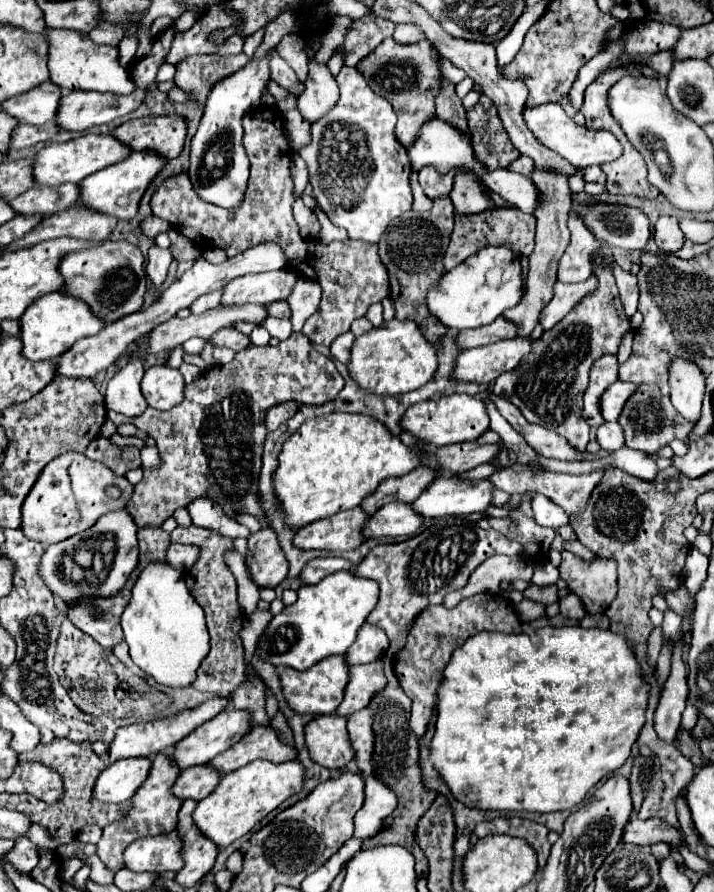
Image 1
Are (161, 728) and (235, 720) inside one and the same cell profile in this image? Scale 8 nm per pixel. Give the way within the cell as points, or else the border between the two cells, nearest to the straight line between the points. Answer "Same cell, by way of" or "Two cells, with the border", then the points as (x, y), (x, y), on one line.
Two cells, with the border (168, 753), (180, 739), (184, 739), (186, 735), (200, 727), (202, 723), (213, 719), (216, 715), (230, 707)

